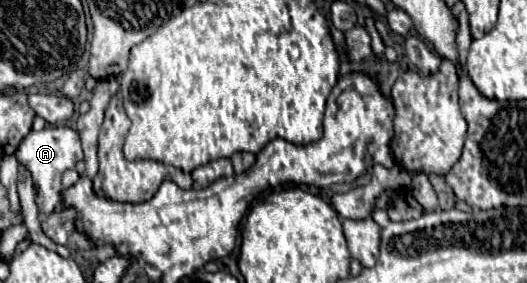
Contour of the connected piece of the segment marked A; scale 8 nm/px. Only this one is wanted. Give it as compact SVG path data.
M44 127L42 131L30 131L22 141L20 163L32 173L36 187L36 205L42 213L50 215L62 203L62 175L68 169L74 169L76 161L84 159L78 133L70 127Z

